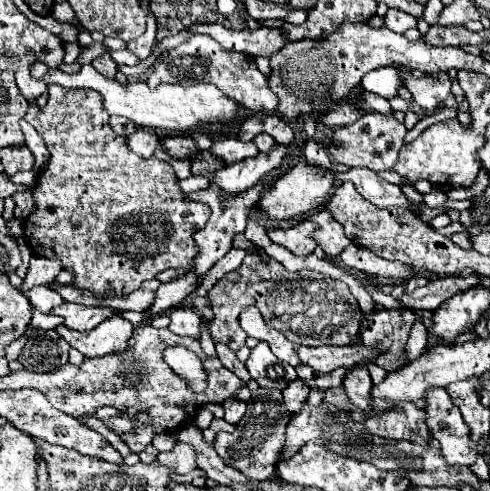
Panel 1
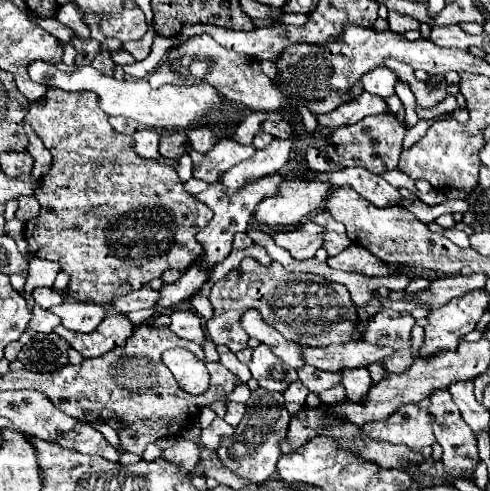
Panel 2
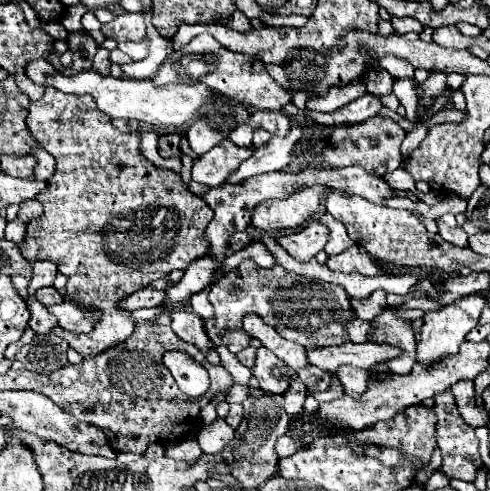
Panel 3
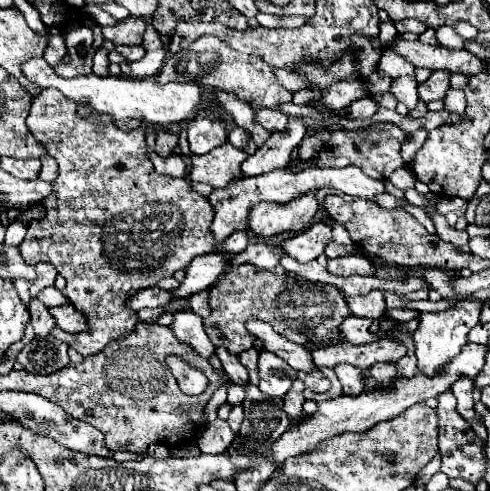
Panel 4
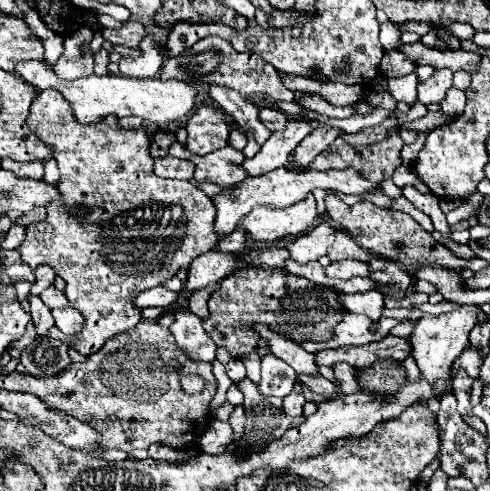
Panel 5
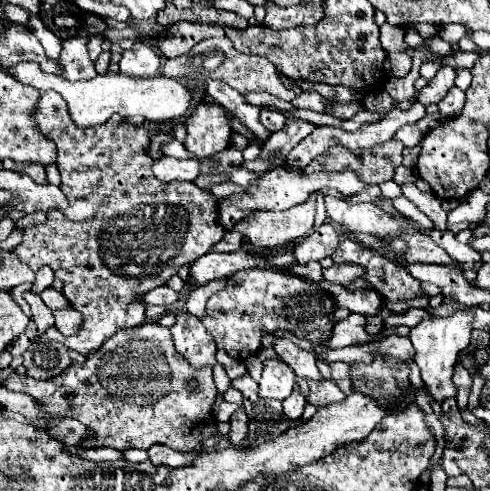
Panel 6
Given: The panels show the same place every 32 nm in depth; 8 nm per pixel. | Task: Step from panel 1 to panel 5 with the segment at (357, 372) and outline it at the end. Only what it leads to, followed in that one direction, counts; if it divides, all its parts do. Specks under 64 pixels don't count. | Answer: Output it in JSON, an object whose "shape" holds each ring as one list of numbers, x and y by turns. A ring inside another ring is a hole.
{"shape":[[340,362,340,364,334,364,332,370,334,370,334,378,340,382,342,394,354,394,360,390,360,386,356,384,356,374,350,364]]}

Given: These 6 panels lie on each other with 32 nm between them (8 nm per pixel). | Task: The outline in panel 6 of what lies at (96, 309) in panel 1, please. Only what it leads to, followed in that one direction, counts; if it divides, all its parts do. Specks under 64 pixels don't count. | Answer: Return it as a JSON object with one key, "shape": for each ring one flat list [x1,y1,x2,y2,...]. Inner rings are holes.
{"shape":[[74,308,58,310,58,312,54,312,54,318,55,327,65,336,75,335,80,329,80,324,82,324,82,316]]}

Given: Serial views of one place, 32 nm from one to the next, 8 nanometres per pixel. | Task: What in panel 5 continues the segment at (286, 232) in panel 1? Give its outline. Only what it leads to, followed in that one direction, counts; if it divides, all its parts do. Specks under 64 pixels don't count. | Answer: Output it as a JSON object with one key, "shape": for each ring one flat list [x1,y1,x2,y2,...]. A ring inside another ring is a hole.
{"shape":[[322,222,306,236,300,236,300,238,288,242,286,248,288,248,290,256,300,264,306,264,310,260,318,260,320,256,328,254,328,248,336,240,334,230,336,228,330,222]]}

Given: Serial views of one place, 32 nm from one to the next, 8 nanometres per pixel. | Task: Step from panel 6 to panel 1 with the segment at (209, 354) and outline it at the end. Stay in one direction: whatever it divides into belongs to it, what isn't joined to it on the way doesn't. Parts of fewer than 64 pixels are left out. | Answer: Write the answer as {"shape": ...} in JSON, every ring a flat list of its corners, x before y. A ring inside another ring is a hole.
{"shape":[[176,308,170,312,170,330,178,336,190,336,200,340,200,322,202,318,190,308]]}

